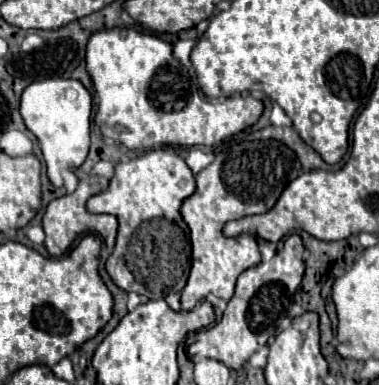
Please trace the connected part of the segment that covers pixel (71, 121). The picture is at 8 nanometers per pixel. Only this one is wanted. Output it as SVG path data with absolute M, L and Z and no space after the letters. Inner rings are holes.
M46 78L26 86L20 98L20 114L26 128L38 138L48 180L52 186L62 186L62 170L76 170L88 156L90 148L90 114L92 96L78 80L68 78Z

